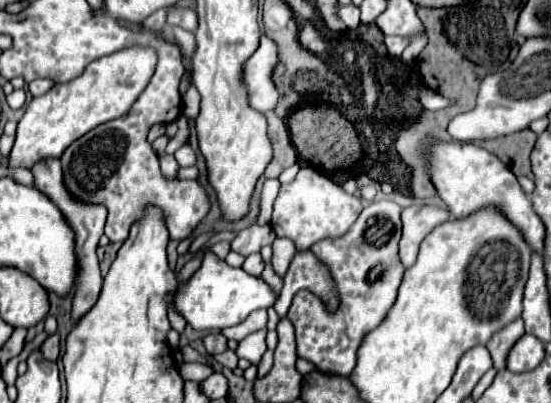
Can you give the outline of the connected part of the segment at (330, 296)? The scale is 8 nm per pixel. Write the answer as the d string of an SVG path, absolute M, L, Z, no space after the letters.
M310 251L296 253L290 263L288 273L284 275L282 291L278 293L278 299L274 303L274 309L280 317L284 317L288 313L292 297L300 289L308 289L318 295L326 303L329 311L335 311L338 308L338 293L332 287L332 279L328 275L328 269L322 263L318 263L314 253L310 253Z

